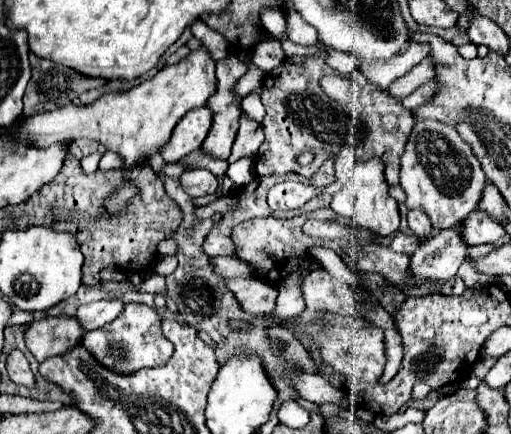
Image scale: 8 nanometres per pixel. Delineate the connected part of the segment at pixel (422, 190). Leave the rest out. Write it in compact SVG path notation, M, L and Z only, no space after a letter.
M435 118L417 120L401 156L399 184L407 194L407 208L427 212L435 228L451 228L463 216L469 216L483 194L487 176L473 156L471 146L457 134L457 130Z

